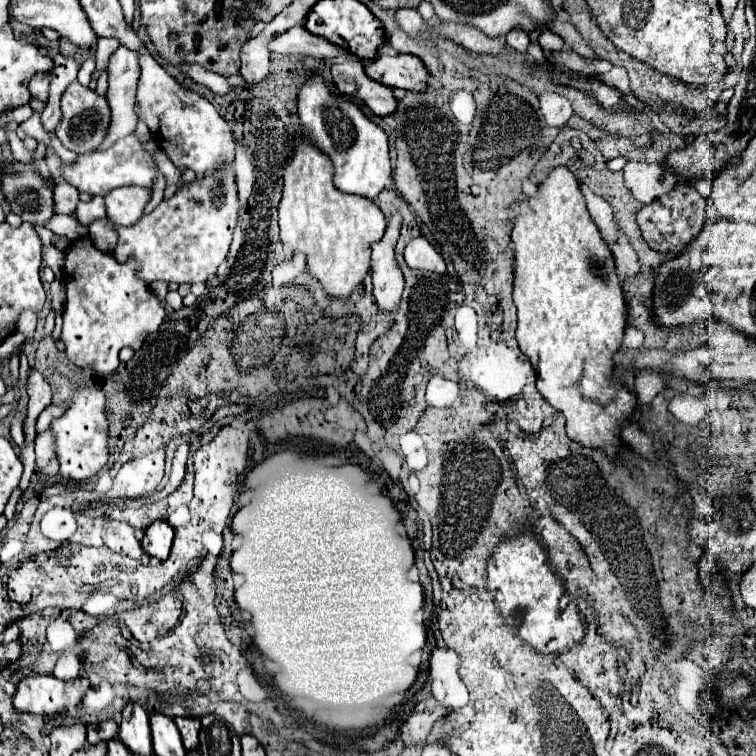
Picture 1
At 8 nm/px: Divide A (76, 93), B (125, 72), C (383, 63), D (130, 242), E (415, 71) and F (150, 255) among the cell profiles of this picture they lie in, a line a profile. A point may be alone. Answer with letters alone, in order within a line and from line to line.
A
B
C E
D F

